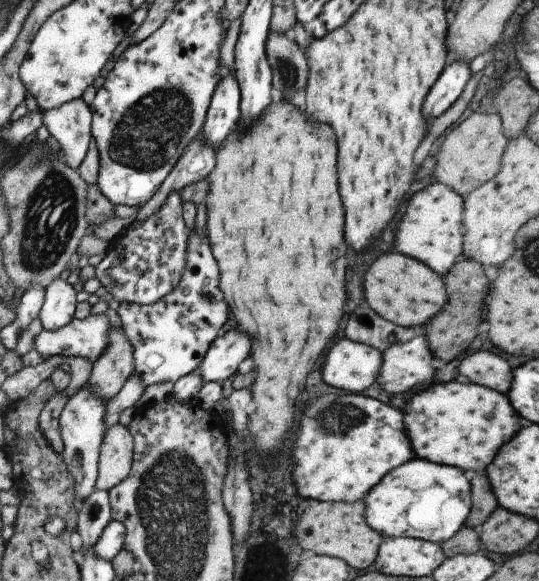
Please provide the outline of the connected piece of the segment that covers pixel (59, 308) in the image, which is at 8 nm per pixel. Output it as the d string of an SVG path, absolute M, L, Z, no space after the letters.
M58 278L49 283L45 288L45 302L39 315L44 329L52 331L67 326L74 319L76 305L76 291L68 281Z

